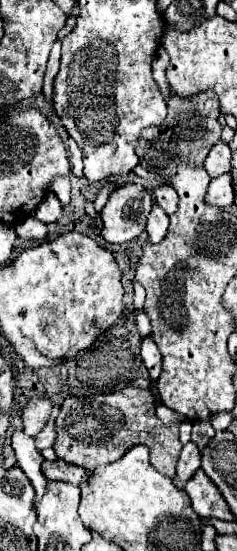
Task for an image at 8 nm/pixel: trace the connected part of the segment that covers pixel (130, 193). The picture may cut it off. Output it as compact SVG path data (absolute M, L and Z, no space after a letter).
M127 183L123 187L117 187L101 211L103 239L117 245L137 239L147 227L151 203L153 199L149 191L141 185Z

